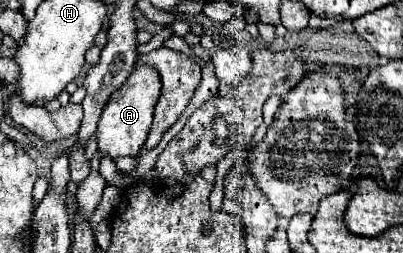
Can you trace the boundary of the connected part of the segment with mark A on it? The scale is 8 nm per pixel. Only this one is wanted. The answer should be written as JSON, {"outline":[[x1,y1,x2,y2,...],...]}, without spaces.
{"outline":[[138,65,132,69,132,73,124,81,124,85,110,95,110,99,102,111,102,117,98,121,100,153,108,153,116,161,118,157,124,157,124,155,134,157,142,149,142,145,148,137,150,125,152,125,152,113,154,113,154,105,160,97,160,89,162,89,162,81,160,81,158,71,152,65]]}

